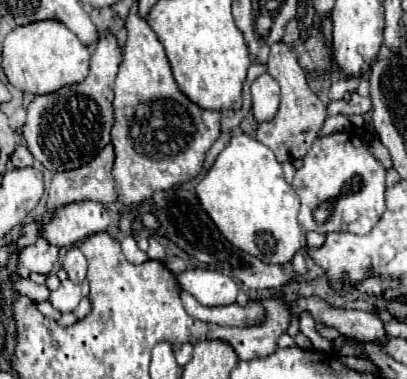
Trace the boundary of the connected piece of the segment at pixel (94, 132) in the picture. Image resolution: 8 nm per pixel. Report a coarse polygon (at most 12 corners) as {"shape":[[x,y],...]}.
{"shape":[[100,38],[84,82],[36,96],[24,140],[50,172],[108,142],[122,54]]}

